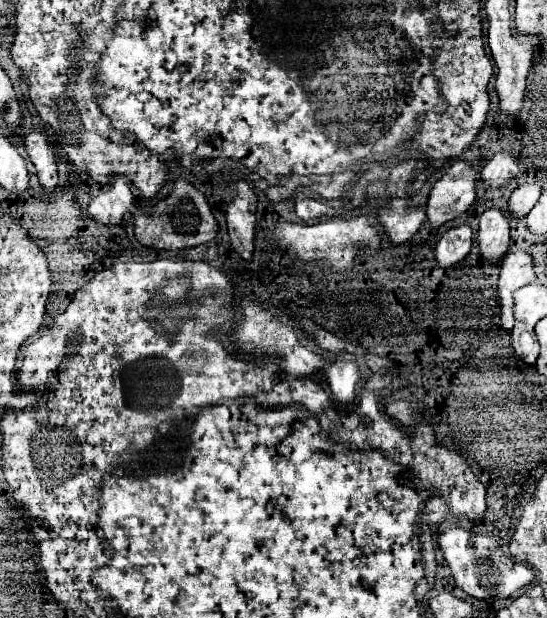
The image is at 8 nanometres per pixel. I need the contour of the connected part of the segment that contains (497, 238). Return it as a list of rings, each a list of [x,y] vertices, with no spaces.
[[[492,207],[482,213],[478,229],[478,245],[488,261],[500,259],[510,243],[510,217],[508,211]]]

